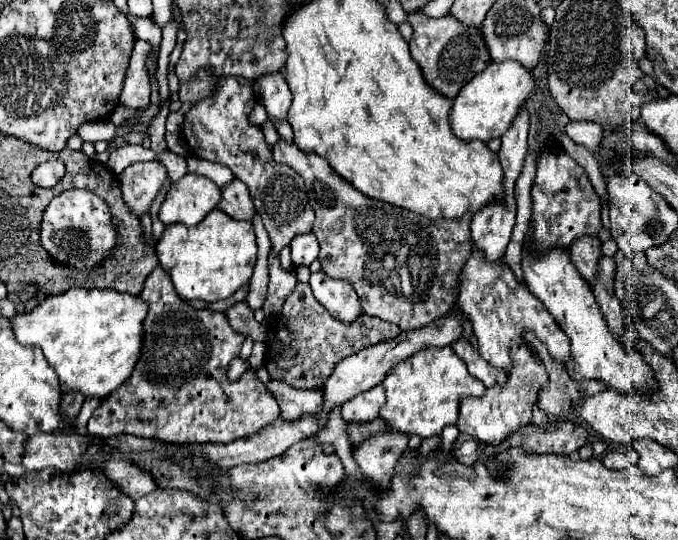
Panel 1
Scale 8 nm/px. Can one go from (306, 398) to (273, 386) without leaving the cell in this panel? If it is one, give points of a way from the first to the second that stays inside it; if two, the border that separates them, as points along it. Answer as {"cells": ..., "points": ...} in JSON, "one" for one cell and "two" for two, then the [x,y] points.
{"cells":"one","points":[[289,395]]}

